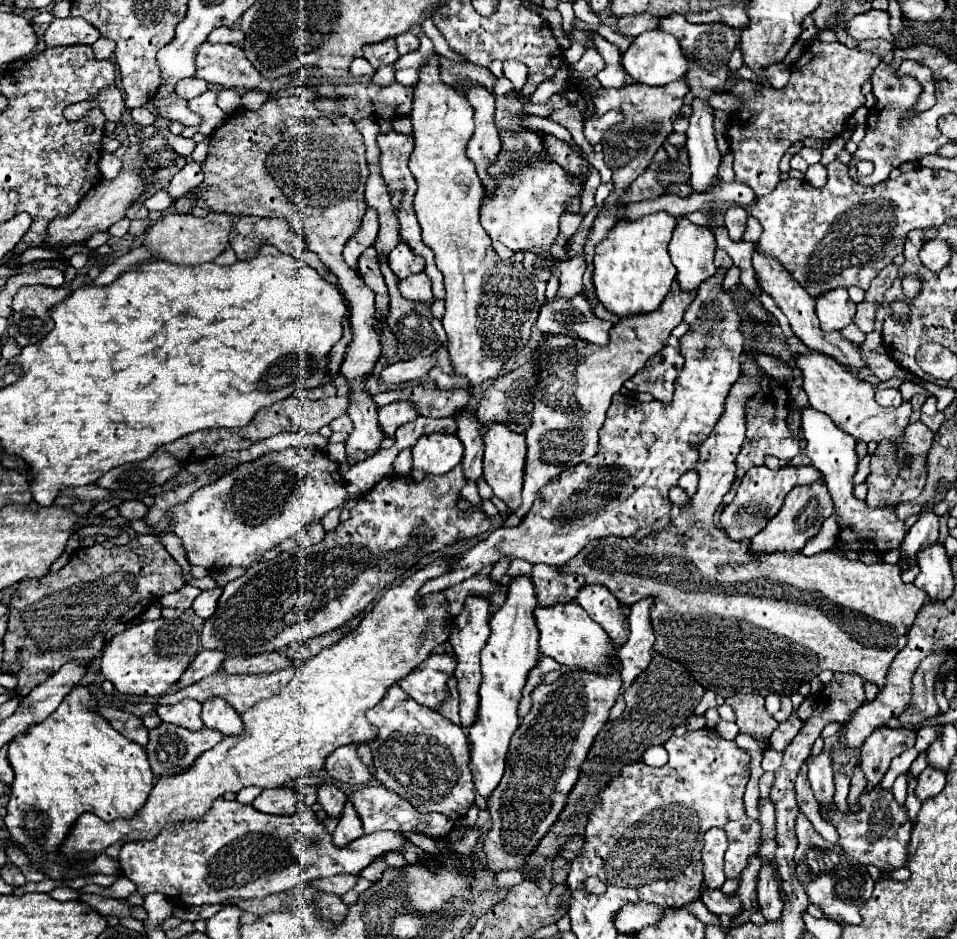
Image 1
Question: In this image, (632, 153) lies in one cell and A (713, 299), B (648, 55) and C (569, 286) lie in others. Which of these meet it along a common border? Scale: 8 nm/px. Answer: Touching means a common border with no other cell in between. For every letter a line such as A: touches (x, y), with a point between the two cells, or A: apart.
A: apart
B: touches (659, 86)
C: touches (584, 272)

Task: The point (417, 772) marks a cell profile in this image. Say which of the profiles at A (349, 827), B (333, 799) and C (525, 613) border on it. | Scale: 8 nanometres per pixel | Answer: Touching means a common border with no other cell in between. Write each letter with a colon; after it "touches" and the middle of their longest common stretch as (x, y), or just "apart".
A: apart
B: apart
C: touches (468, 760)

